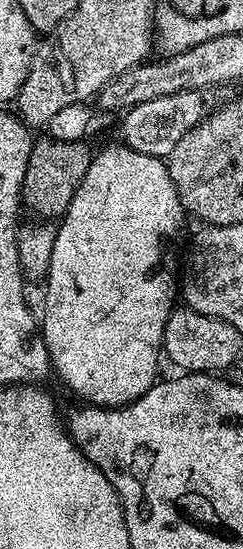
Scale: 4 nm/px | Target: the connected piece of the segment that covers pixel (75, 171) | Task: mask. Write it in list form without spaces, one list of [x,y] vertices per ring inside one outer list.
[[[50,136],[39,137],[32,143],[29,166],[26,167],[23,179],[21,200],[24,207],[35,212],[43,220],[61,218],[67,212],[69,202],[91,165],[92,149],[89,150],[86,141],[65,143]]]

